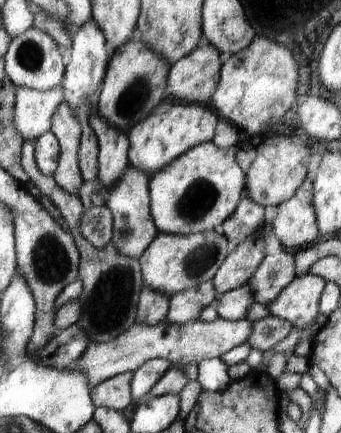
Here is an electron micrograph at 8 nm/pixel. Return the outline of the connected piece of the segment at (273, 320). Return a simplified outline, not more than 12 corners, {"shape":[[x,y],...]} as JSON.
{"shape":[[268,315],[251,324],[247,343],[261,353],[289,335],[293,324]]}

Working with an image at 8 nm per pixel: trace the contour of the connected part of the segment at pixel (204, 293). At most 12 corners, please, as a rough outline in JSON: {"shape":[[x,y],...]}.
{"shape":[[212,281],[174,293],[168,322],[184,324],[216,298]]}

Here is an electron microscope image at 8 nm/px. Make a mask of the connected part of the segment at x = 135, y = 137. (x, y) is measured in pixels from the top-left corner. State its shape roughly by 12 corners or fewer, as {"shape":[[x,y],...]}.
{"shape":[[170,102],[130,129],[130,162],[152,176],[214,138],[209,105]]}

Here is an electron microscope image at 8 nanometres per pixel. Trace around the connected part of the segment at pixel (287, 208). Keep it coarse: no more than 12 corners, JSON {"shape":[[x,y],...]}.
{"shape":[[308,178],[271,223],[283,248],[318,238]]}

